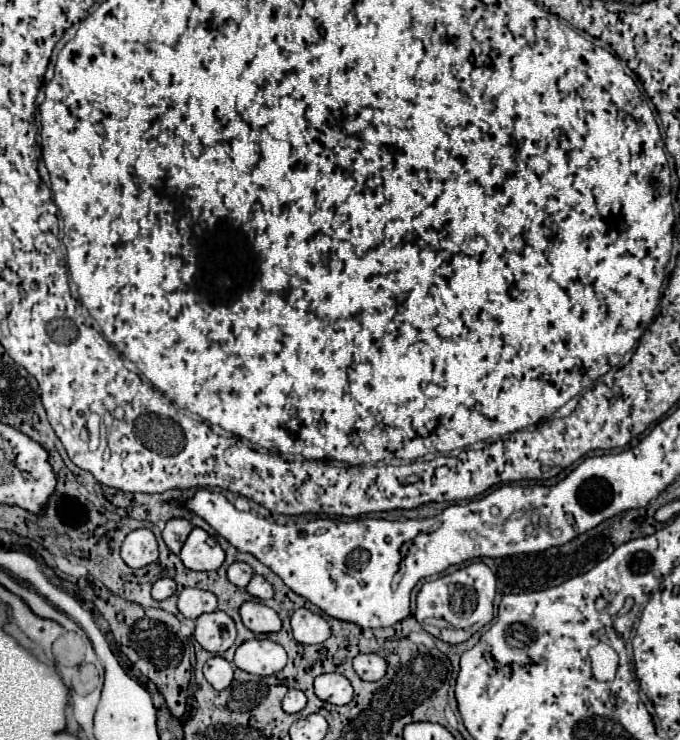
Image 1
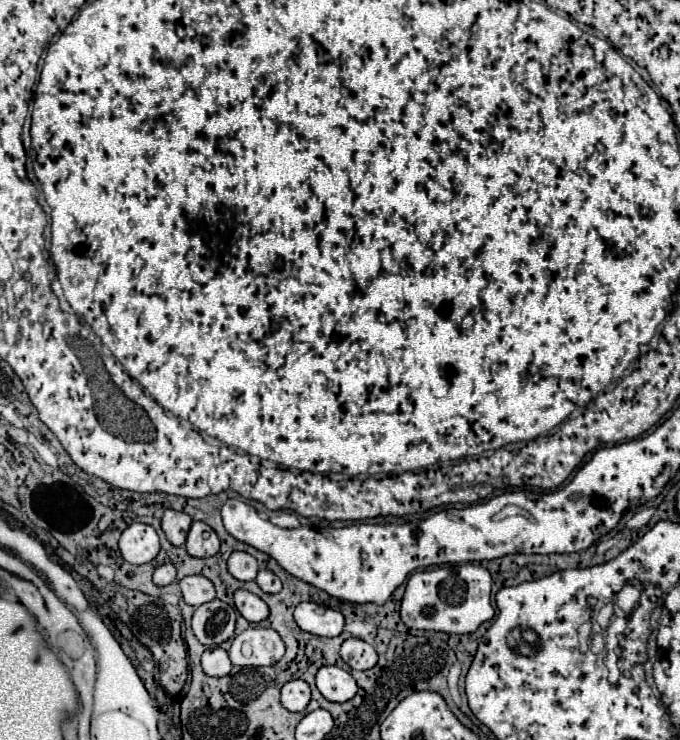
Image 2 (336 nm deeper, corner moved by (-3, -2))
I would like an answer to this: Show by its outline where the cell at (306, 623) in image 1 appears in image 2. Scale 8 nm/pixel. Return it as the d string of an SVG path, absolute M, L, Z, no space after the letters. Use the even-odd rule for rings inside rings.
M299 603L295 609L295 623L303 631L321 637L337 637L345 625L339 611L317 603Z

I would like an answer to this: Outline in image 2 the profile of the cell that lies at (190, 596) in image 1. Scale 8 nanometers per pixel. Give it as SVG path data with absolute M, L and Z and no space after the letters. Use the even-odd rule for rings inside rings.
M203 575L183 577L183 579L179 581L179 587L181 587L183 599L185 599L187 605L199 607L199 605L215 599L215 587L213 587L213 583L211 583L207 577L203 577Z

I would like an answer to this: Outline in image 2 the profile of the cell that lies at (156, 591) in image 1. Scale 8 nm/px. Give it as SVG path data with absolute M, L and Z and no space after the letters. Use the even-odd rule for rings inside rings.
M165 563L155 569L153 573L153 583L155 585L169 585L175 581L175 567L171 563Z

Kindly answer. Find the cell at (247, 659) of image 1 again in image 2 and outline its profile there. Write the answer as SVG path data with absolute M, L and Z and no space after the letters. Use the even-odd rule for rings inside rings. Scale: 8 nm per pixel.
M249 627L235 635L229 649L229 659L233 665L261 667L277 663L283 653L285 645L277 631L267 627Z

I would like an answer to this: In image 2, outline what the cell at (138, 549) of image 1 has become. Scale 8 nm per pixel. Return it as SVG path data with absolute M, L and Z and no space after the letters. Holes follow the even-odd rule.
M131 523L119 539L119 551L133 565L149 563L159 553L159 537L151 525Z

